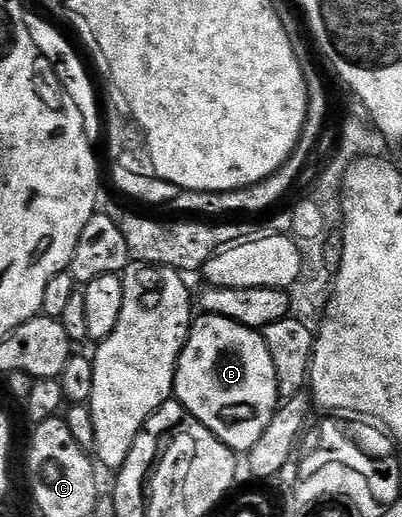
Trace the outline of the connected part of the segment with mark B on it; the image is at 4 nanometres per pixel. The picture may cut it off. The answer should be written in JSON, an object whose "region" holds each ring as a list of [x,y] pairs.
{"region":[[[212,315],[198,316],[190,325],[189,338],[177,360],[173,392],[192,417],[241,455],[259,442],[279,406],[276,369],[262,334]]]}

